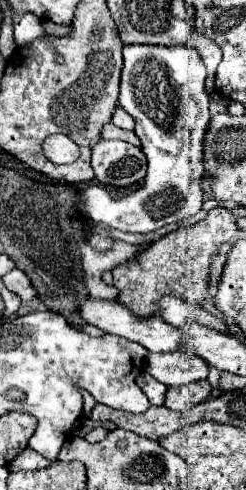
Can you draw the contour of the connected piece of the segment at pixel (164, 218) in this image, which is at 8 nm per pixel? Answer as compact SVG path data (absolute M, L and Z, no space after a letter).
M123 45L125 65L121 71L119 105L135 119L135 135L143 143L143 153L149 159L145 185L125 199L111 199L101 185L89 185L79 195L79 209L85 217L129 233L153 233L169 223L193 217L203 203L203 135L209 125L209 95L205 91L205 65L193 45Z

